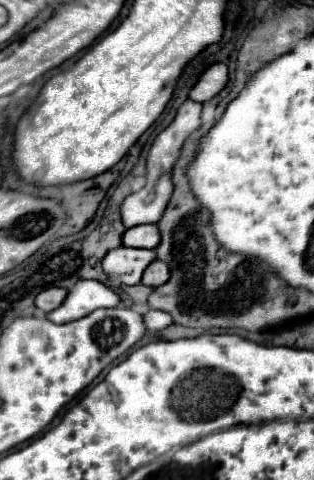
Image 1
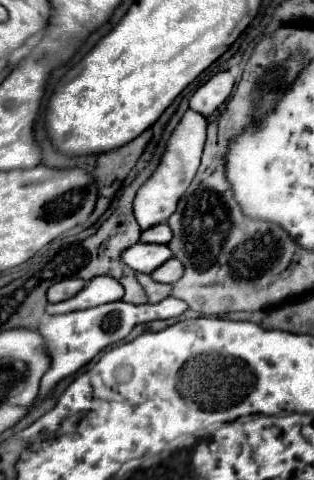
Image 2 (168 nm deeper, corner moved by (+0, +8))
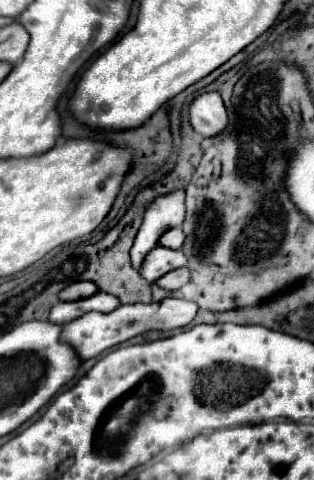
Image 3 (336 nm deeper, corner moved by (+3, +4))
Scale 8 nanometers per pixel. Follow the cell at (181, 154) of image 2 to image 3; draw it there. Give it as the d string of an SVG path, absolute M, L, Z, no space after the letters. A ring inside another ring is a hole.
M184 188L182 192L170 192L170 196L158 196L158 200L152 200L146 208L146 216L142 218L142 226L136 234L134 246L132 246L132 266L138 270L144 256L158 244L158 238L184 222Z

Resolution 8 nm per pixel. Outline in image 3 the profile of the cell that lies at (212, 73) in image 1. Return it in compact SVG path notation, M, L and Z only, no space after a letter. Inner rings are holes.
M204 92L190 106L190 124L204 136L218 134L228 124L220 92Z

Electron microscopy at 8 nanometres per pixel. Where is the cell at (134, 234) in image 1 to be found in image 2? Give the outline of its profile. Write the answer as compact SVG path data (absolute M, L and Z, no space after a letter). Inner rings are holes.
M157 224L141 234L141 242L155 242L155 244L169 244L173 238L173 232L169 224Z

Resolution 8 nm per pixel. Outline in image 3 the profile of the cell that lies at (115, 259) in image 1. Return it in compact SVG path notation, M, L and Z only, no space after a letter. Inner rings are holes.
M156 246L146 254L146 260L142 262L142 268L138 270L140 276L148 282L156 282L160 276L164 276L170 270L182 268L186 264L186 256L180 250L170 250Z

